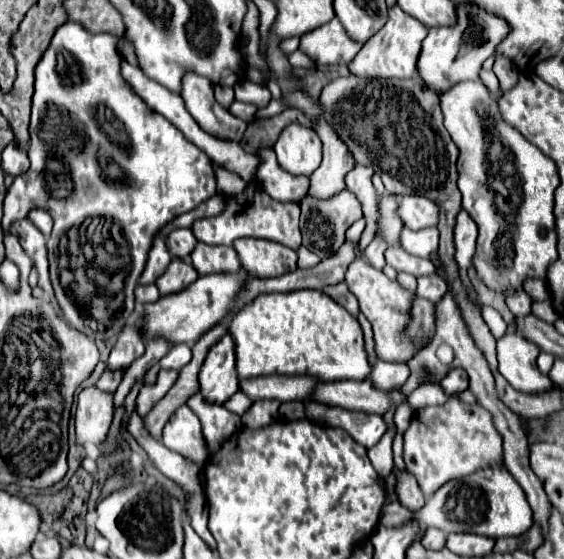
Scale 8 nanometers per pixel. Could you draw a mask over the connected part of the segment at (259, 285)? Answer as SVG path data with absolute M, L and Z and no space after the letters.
M346 241L334 257L328 257L320 261L318 265L310 269L296 269L292 273L284 273L280 277L250 277L238 295L238 309L252 301L260 293L286 293L286 291L296 291L296 289L322 289L324 285L334 285L344 281L344 273L348 265L354 261L354 243Z

